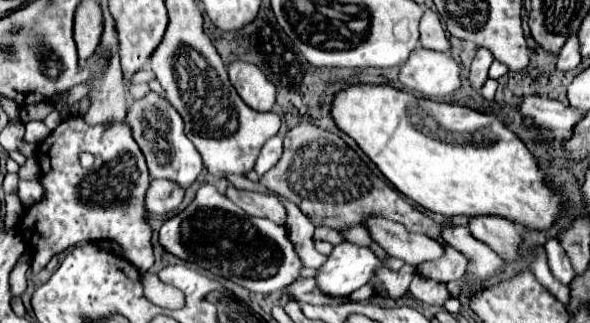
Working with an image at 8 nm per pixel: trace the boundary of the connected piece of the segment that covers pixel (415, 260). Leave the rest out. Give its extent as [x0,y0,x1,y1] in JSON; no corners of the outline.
[364,218,446,266]

